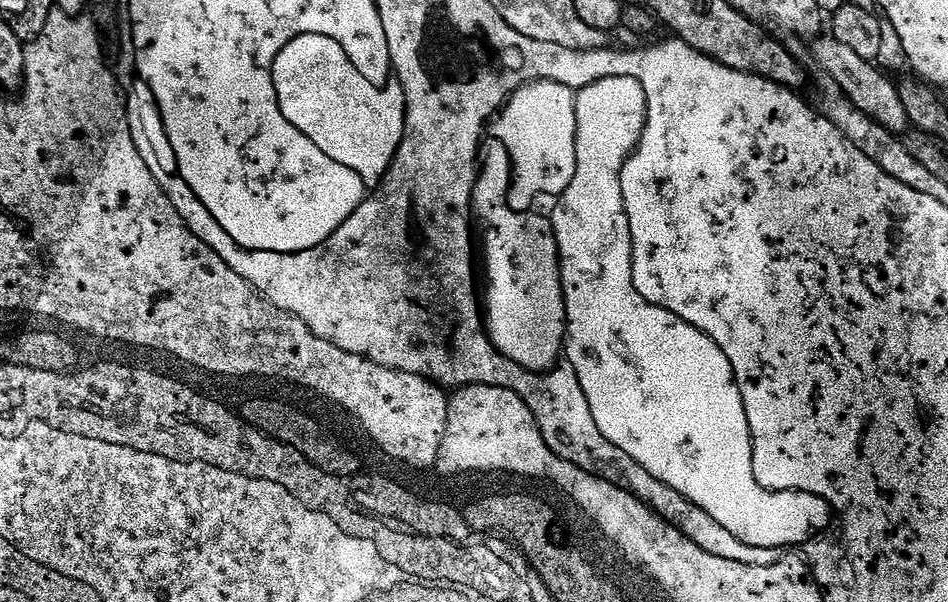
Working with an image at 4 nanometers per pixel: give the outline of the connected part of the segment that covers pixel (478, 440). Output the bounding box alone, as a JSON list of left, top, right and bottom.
[440,380,607,510]

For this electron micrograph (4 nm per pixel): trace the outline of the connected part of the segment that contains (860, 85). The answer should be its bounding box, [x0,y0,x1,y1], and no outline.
[815,38,910,134]

